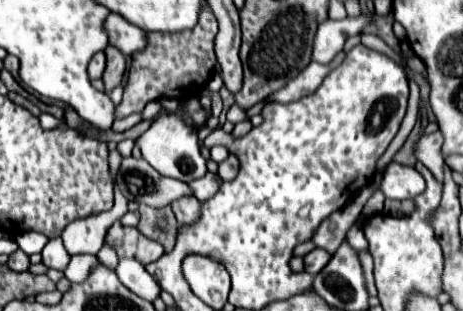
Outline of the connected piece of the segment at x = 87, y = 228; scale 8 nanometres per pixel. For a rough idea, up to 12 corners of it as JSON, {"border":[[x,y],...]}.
{"border":[[109,151],[115,203],[107,213],[77,219],[61,233],[69,255],[97,255],[107,229],[128,212],[115,180],[121,155]]}

